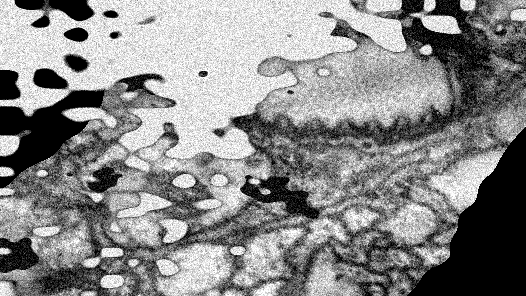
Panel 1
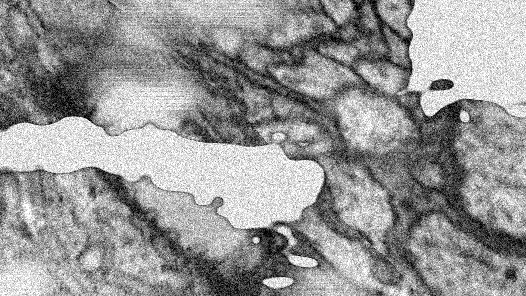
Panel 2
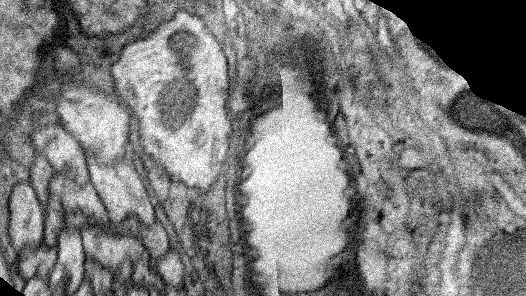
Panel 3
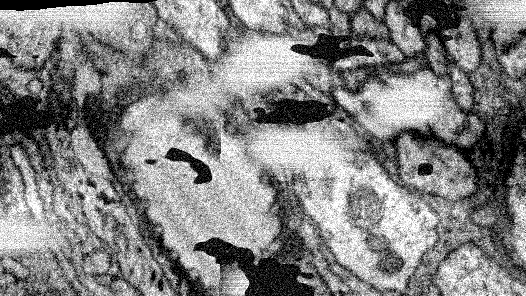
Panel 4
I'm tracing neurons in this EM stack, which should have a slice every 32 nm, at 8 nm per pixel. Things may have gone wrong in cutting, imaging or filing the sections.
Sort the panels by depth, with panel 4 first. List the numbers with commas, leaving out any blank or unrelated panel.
4, 3, 2, 1

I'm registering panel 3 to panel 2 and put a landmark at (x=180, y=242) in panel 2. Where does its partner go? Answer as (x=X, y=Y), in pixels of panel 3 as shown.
(x=324, y=130)

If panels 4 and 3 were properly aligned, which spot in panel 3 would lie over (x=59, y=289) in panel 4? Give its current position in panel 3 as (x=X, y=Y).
(x=462, y=149)

